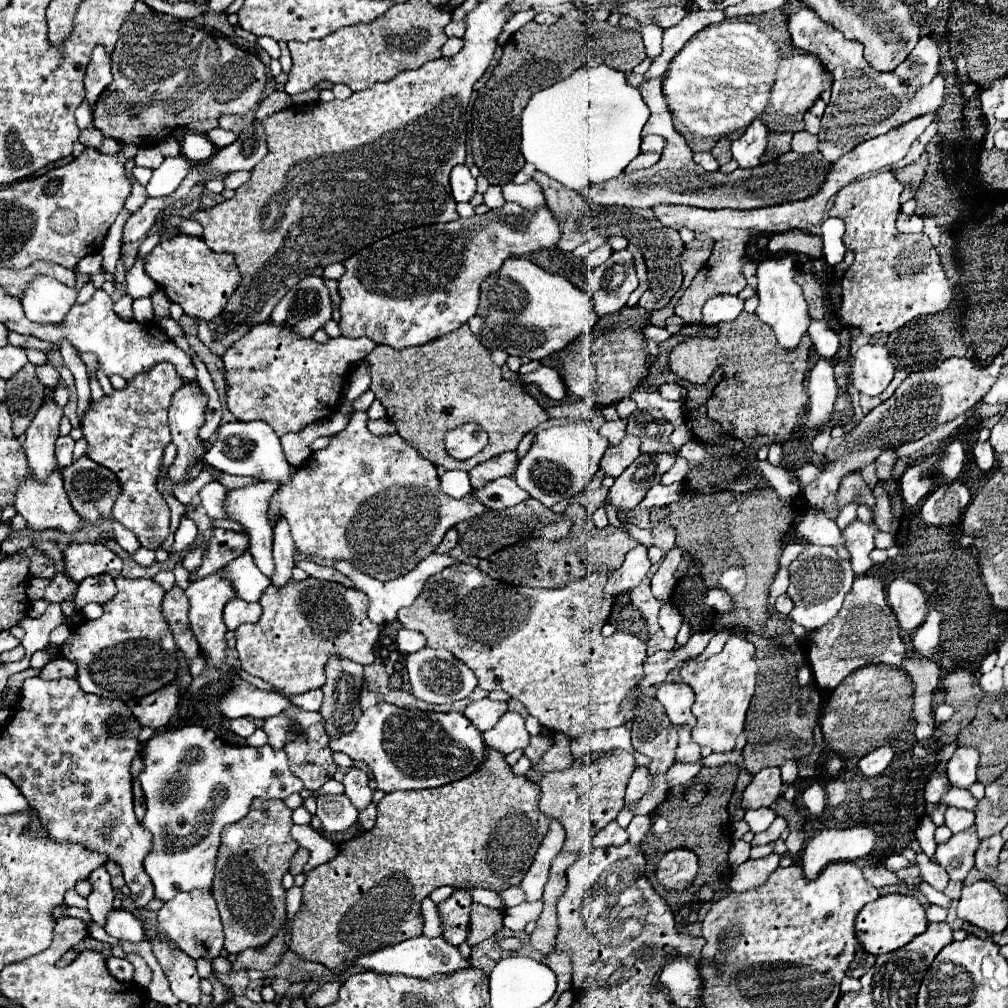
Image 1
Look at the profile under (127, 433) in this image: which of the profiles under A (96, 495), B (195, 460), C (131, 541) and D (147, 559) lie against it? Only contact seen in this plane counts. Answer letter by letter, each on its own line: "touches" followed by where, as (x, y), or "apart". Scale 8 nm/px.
A: touches (116, 477)
B: touches (167, 411)
C: touches (128, 530)
D: touches (148, 548)

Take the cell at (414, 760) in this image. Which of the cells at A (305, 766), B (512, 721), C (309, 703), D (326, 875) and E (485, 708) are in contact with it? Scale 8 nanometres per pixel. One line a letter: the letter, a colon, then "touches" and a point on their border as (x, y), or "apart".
A: touches (329, 745)
B: touches (483, 740)
C: apart
D: touches (445, 783)
E: touches (472, 723)

